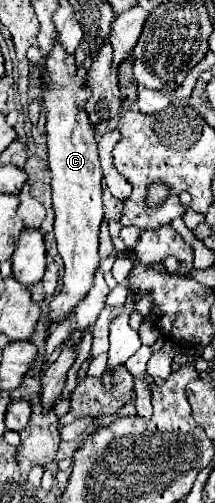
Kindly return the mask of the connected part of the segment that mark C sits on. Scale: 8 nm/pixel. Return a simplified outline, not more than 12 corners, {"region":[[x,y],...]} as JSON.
{"region":[[74,54],[46,56],[46,144],[64,260],[50,320],[94,284],[102,168]]}

